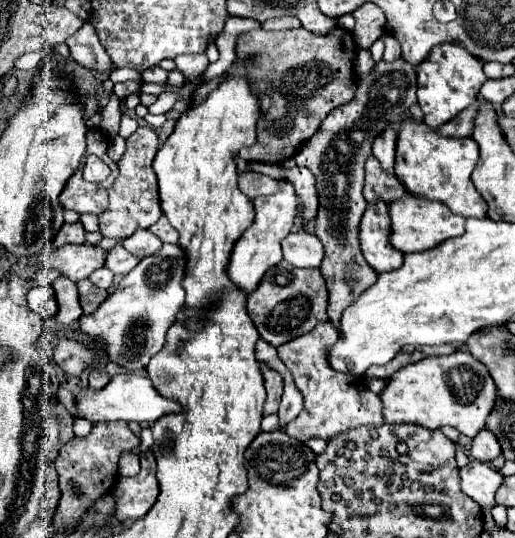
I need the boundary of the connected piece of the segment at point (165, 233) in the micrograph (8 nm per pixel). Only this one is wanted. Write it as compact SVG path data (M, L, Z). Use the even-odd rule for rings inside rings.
M161 216L149 230L151 230L153 234L157 234L163 242L169 242L169 244L177 244L177 242L179 242L179 234L175 234L175 228L167 222L165 216Z

